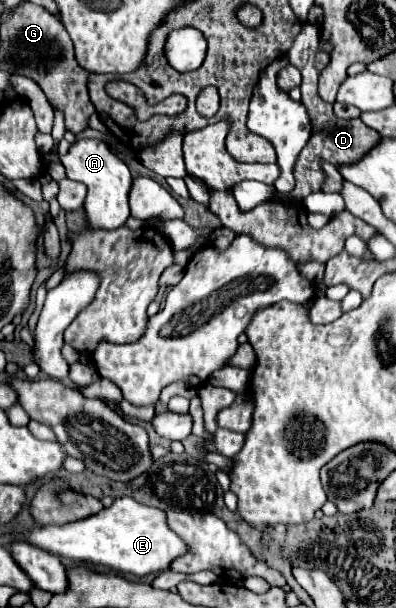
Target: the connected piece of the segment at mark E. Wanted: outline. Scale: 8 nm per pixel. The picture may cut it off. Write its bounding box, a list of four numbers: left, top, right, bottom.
[25,496,189,576]

